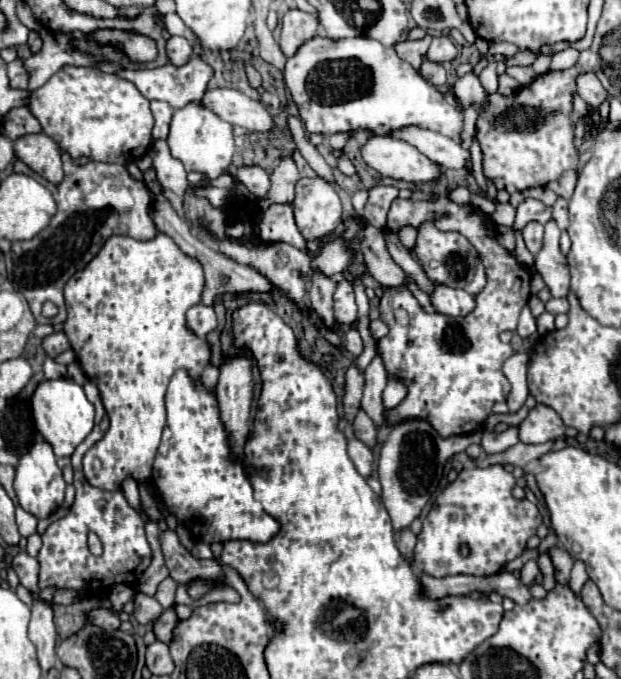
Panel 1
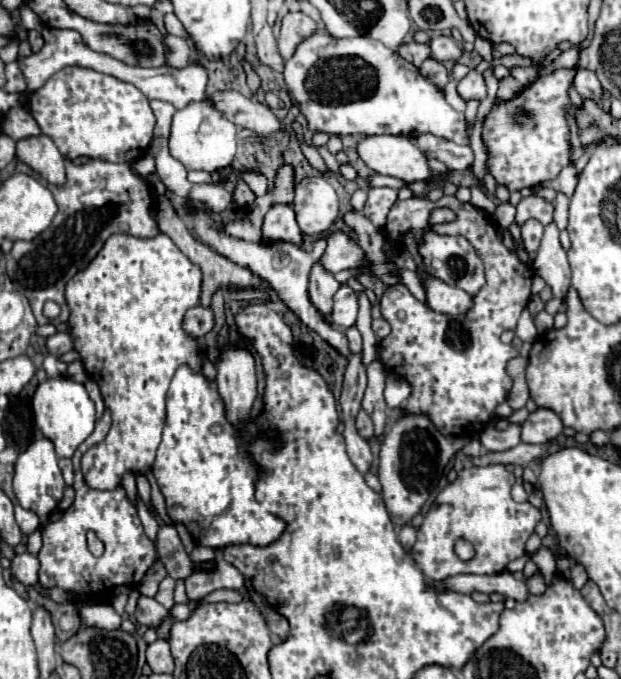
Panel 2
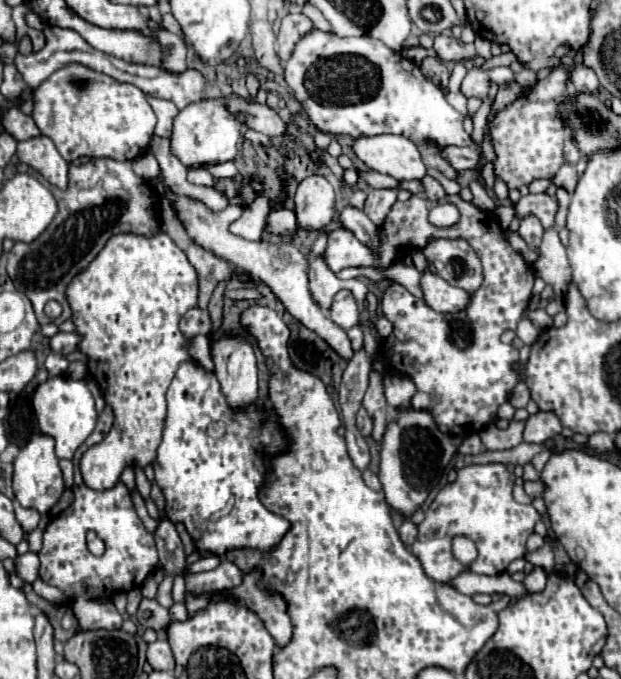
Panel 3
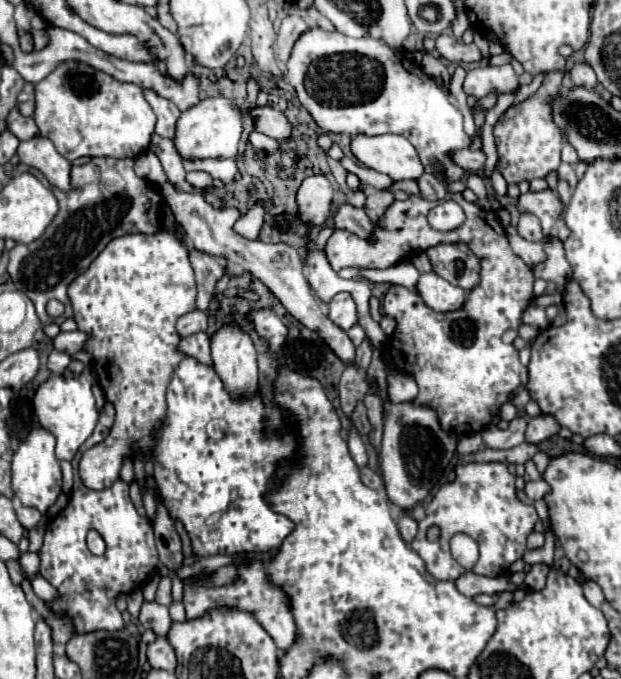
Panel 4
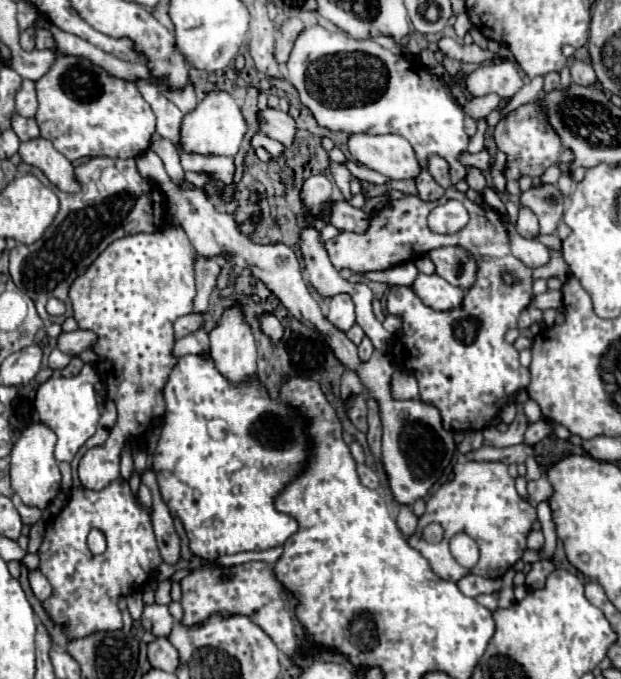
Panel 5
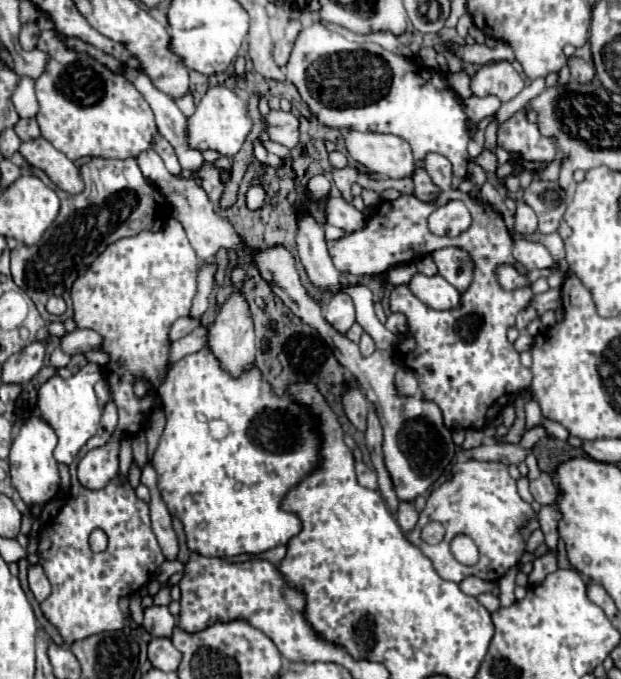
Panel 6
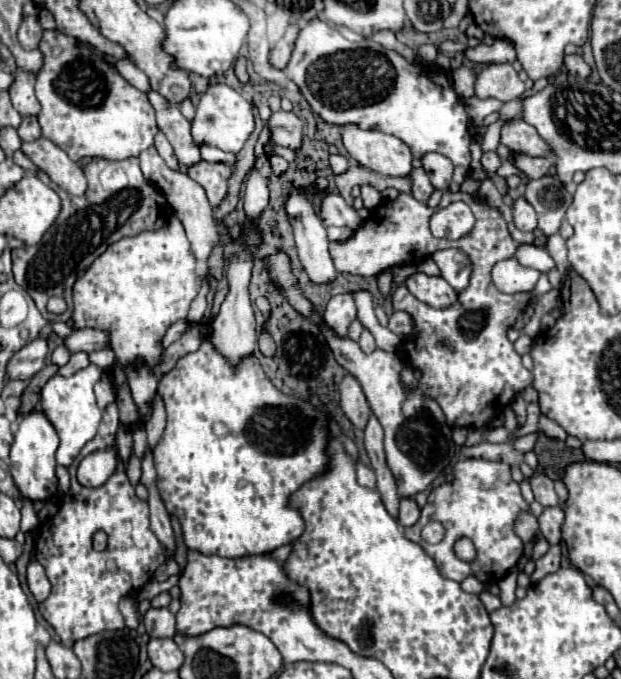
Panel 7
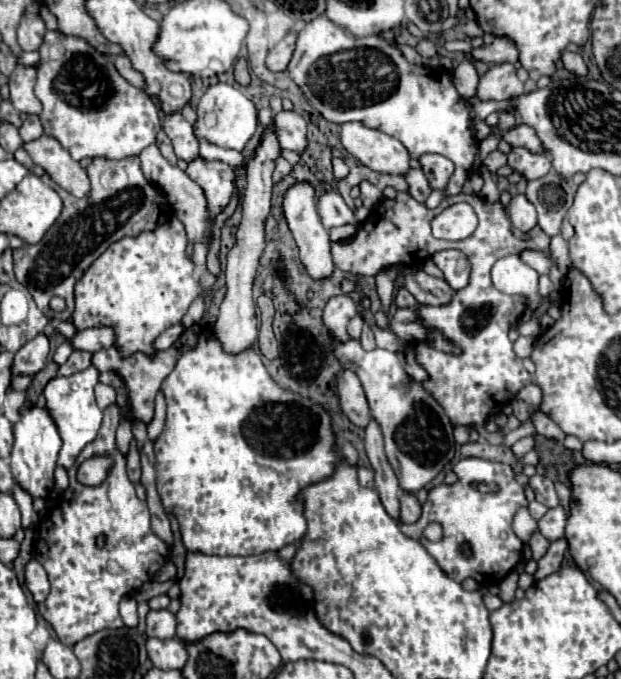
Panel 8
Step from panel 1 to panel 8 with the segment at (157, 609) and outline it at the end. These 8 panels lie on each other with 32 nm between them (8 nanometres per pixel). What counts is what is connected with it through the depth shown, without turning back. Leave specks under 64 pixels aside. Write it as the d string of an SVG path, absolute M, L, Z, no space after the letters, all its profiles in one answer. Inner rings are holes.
M150 610L146 616L146 634L154 638L174 638L176 636L176 616L164 610Z

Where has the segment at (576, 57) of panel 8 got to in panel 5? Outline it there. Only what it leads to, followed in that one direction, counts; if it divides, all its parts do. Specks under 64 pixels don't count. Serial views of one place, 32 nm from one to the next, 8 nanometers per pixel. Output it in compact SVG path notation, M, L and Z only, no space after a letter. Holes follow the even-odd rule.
M572 60L570 62L570 72L572 72L572 82L580 84L580 86L592 86L596 82L596 74L594 68L588 62L580 62L580 60Z

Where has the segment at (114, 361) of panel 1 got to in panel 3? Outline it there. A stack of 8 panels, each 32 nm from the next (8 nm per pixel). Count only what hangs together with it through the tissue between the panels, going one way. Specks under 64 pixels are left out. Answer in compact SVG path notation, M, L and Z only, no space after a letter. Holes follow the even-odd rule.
M160 231L156 236L118 234L112 236L90 266L74 276L66 288L66 298L72 308L74 332L82 336L78 350L88 358L88 374L98 382L106 404L114 412L112 430L106 438L88 448L80 460L80 470L86 486L94 490L108 490L120 480L124 468L146 468L154 462L156 448L162 440L166 418L166 390L178 366L186 360L196 362L188 354L188 338L180 332L180 318L198 304L198 274L188 262L186 254Z

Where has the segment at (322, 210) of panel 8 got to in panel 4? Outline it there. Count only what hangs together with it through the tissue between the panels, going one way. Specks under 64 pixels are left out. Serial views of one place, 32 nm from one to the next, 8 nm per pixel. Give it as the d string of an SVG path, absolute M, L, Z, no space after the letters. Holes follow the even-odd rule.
M342 204L338 208L338 214L334 216L334 222L336 222L336 228L350 230L358 238L364 238L364 240L368 240L370 238L370 232L374 230L374 224L366 216L366 212L362 208L354 208L350 204Z

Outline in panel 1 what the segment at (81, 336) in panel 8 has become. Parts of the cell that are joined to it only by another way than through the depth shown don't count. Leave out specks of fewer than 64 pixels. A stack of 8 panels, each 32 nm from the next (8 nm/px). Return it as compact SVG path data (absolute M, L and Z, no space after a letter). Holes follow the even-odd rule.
M54 332L54 334L50 334L50 336L46 336L46 338L42 340L42 348L44 348L44 352L46 352L50 358L54 358L56 354L68 350L68 348L70 348L70 342L68 342L68 338L66 338L64 332Z

